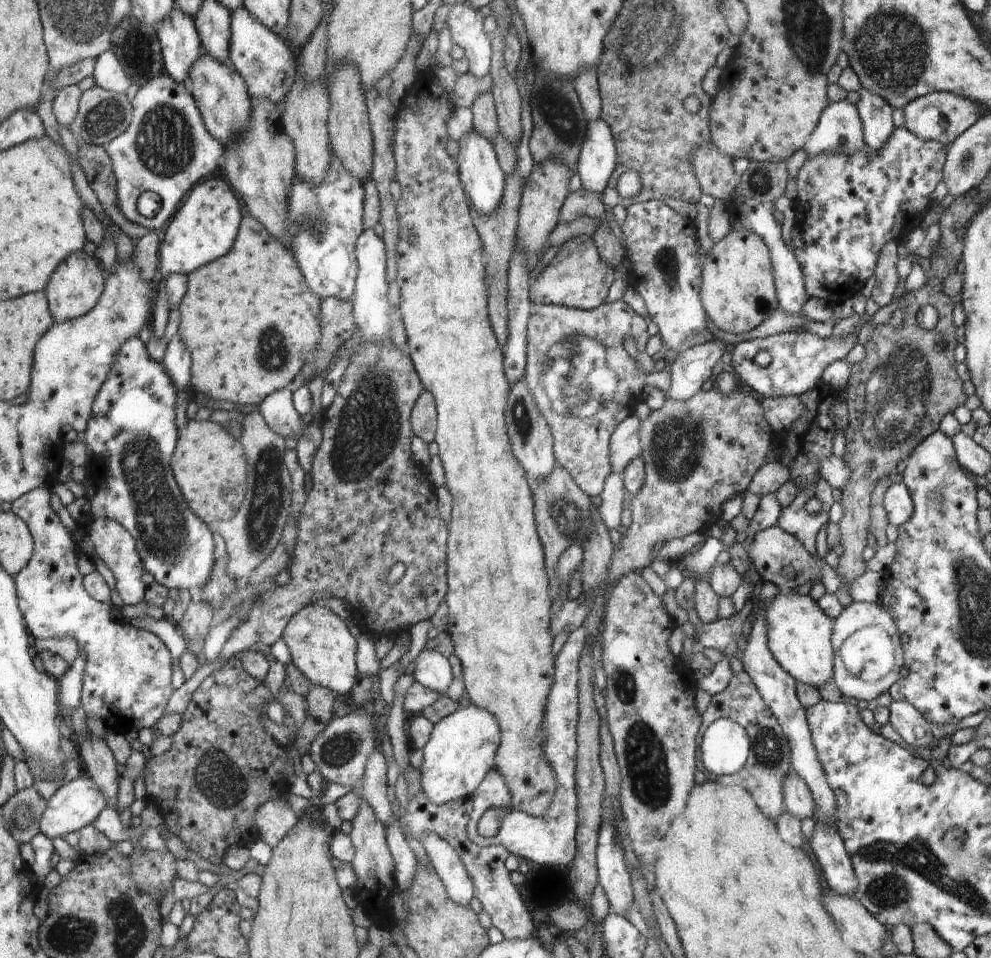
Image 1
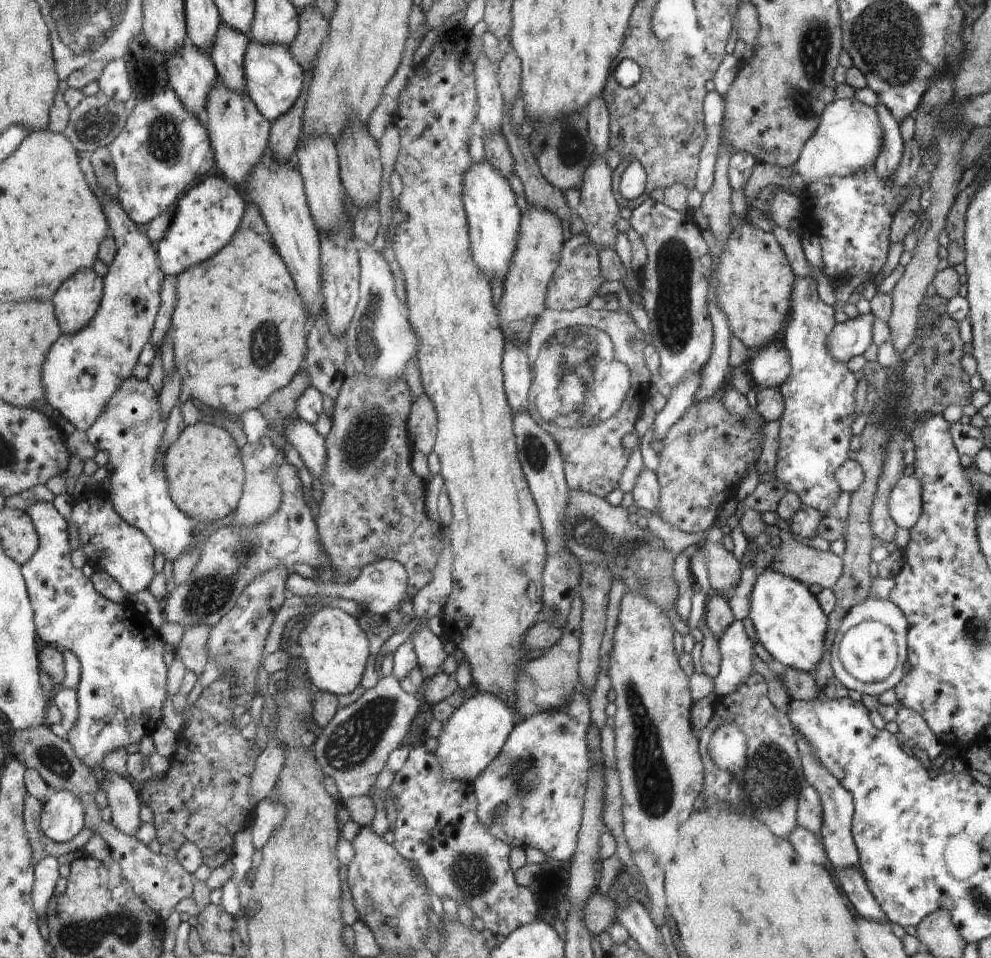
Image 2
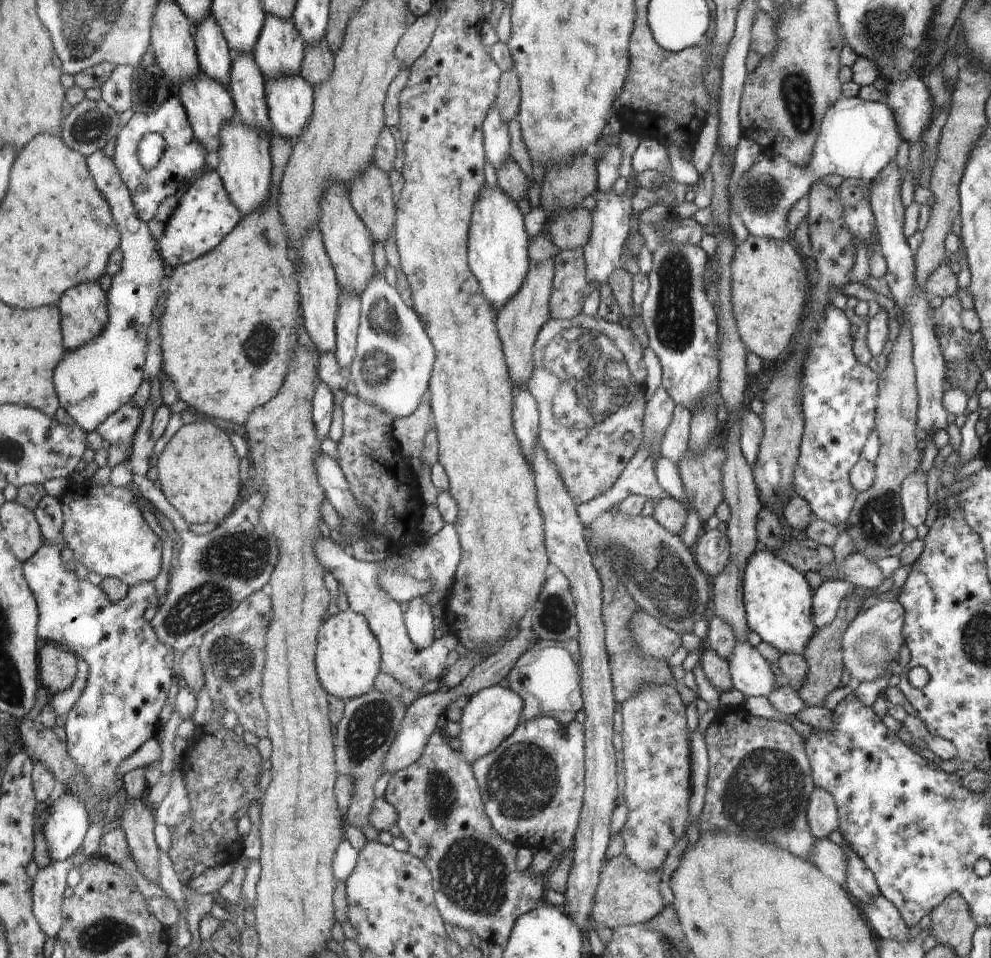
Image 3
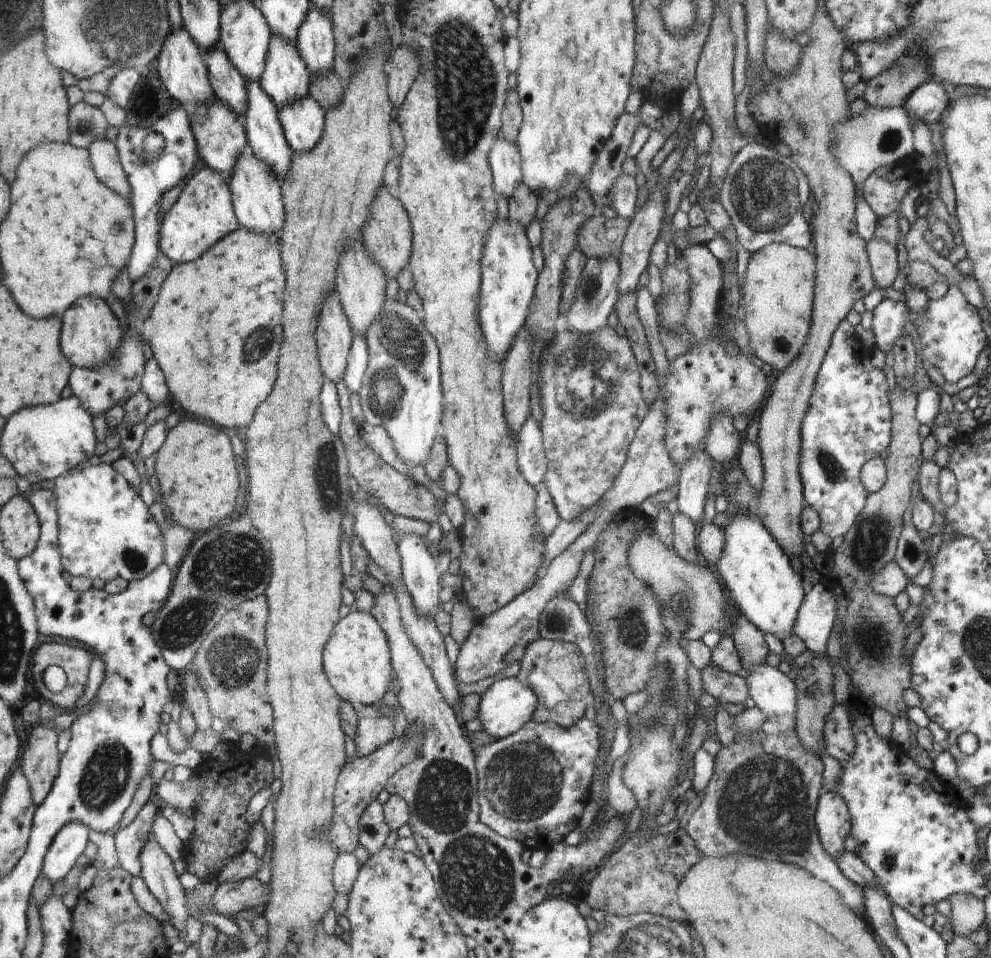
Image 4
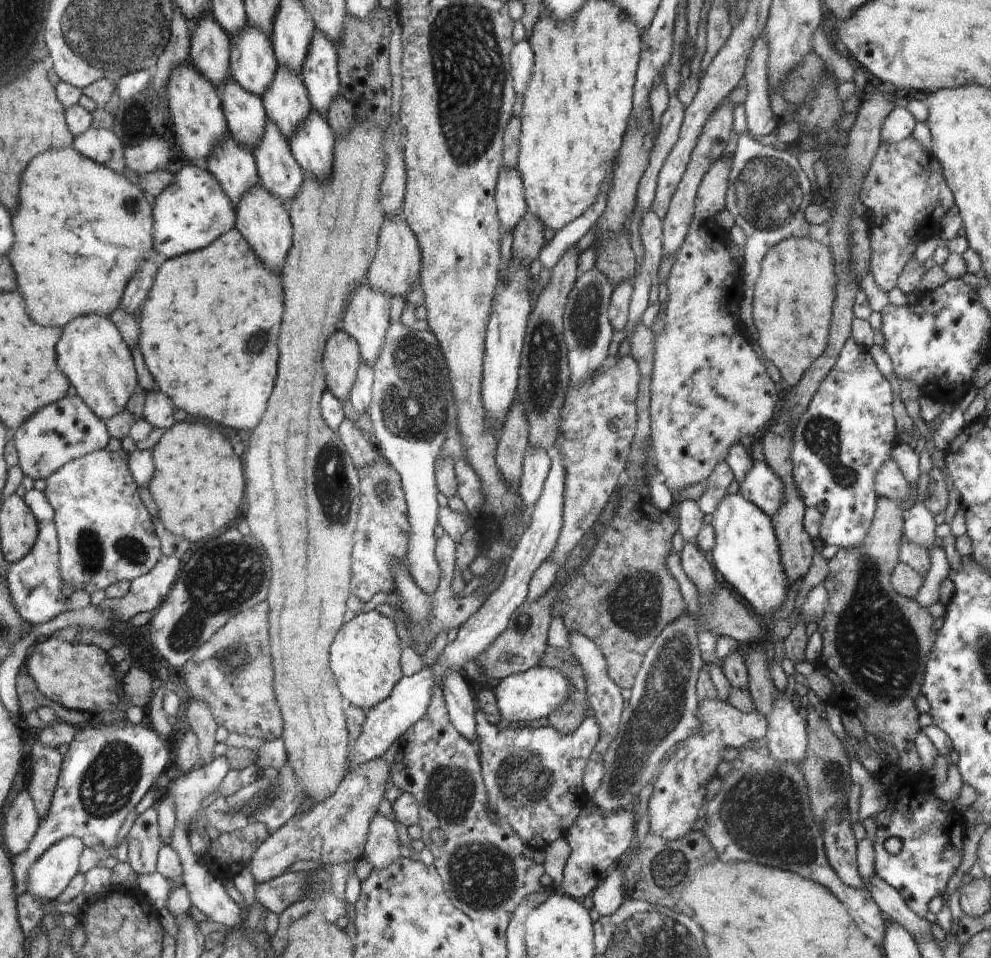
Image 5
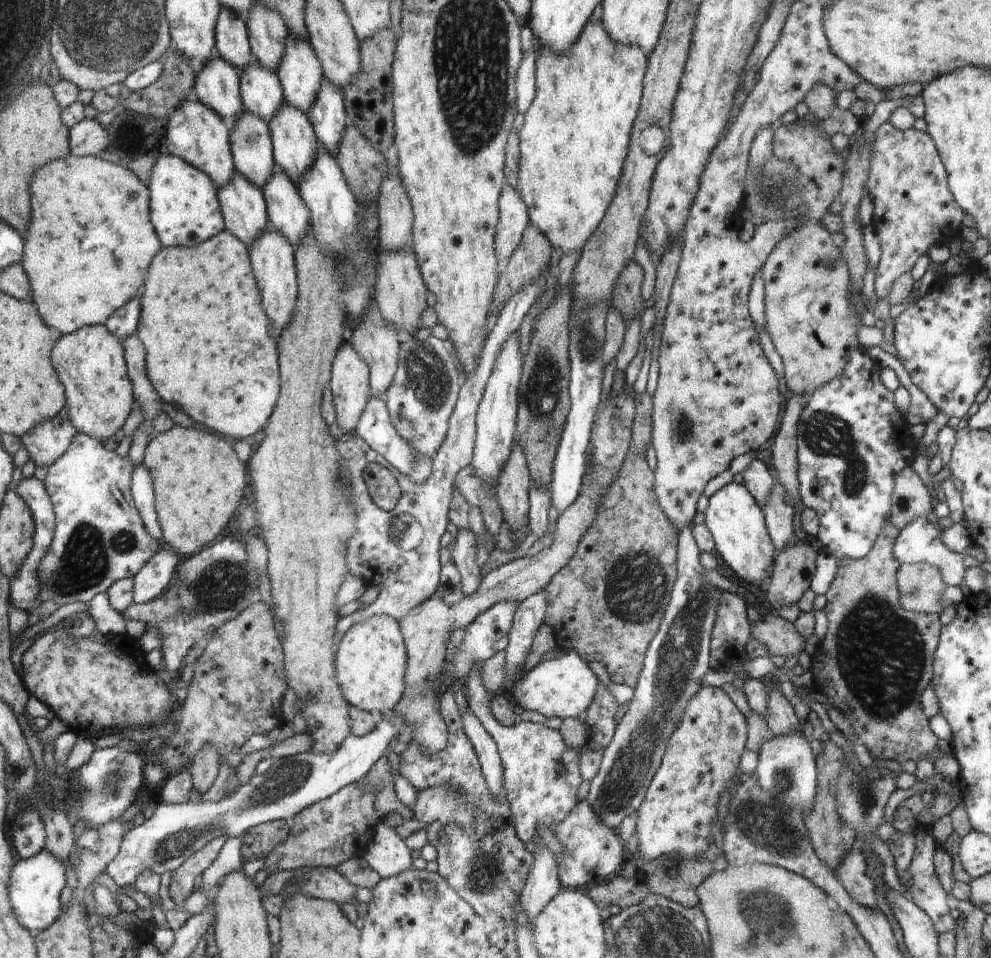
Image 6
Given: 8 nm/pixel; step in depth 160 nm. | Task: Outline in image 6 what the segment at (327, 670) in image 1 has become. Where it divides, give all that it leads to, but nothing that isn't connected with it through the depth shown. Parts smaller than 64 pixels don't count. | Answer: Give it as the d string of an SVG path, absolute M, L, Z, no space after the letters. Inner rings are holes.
M372 615L362 619L354 623L353 625L346 625L346 632L342 636L340 640L340 644L338 645L338 650L336 652L336 660L334 660L334 664L336 664L336 680L338 680L338 686L340 686L340 690L342 690L342 694L345 694L349 703L352 703L352 706L359 708L360 710L369 712L371 714L388 714L392 712L399 704L399 702L403 698L403 694L406 690L406 670L407 670L407 647L406 640L403 638L402 627L399 625L399 622L388 615Z

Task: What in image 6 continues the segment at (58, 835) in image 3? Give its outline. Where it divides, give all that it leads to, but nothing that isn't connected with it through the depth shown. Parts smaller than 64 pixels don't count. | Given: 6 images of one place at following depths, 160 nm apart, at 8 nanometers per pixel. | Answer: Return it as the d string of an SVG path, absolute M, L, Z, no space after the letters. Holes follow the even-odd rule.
M43 850L34 857L20 859L11 878L11 902L20 924L34 933L39 933L48 924L56 921L62 908L58 898L64 886L66 886L66 866L54 853Z

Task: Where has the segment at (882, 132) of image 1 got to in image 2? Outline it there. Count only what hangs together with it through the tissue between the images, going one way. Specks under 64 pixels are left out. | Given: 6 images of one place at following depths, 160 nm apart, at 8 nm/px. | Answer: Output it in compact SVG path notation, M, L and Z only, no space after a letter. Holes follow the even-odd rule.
M881 103L874 107L874 110L880 116L880 126L884 128L884 146L873 167L880 178L892 180L892 174L902 160L905 142L894 116Z

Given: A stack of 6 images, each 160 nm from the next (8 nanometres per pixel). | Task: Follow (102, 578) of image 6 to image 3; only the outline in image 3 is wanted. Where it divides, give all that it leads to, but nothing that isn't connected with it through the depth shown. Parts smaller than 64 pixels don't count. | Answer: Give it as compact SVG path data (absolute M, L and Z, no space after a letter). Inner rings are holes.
M87 482L84 486L70 486L60 496L64 511L64 538L67 538L68 547L72 548L76 562L82 562L89 572L96 572L102 578L120 579L129 588L140 583L151 583L162 569L163 543L144 522L136 504L135 492L136 486L132 484L116 487L109 482L102 487L94 487Z

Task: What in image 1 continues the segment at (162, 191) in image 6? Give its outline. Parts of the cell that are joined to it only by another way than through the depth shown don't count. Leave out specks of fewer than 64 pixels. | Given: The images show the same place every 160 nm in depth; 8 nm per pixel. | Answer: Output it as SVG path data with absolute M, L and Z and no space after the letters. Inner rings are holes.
M222 178L200 182L185 198L168 226L160 246L159 277L172 273L189 275L196 269L231 252L242 224L240 202Z

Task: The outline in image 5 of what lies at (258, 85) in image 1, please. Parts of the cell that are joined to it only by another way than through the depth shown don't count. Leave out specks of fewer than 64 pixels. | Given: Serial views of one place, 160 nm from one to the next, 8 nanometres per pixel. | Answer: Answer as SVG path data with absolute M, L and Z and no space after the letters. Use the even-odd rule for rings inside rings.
M312 109L298 133L291 136L292 154L304 172L304 176L312 175L319 179L327 179L333 171L335 132L327 119Z

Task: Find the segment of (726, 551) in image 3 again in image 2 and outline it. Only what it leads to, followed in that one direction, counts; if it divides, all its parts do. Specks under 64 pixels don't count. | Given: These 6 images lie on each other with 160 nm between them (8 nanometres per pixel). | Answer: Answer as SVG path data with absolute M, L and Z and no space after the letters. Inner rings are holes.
M710 541L702 547L702 550L704 550L704 560L706 560L712 592L724 592L739 584L740 563L733 556L732 550Z

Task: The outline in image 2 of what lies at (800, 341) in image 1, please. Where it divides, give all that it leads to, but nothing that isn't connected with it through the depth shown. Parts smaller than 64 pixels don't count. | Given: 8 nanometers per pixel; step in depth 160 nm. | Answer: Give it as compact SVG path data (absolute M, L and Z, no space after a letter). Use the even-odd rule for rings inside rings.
M860 314L844 323L836 323L828 337L828 352L838 362L849 362L851 357L863 355L873 343L874 314ZM772 342L768 348L760 348L758 352L751 352L748 360L748 370L754 378L754 382L760 386L770 386L770 388L779 389L786 380L791 379L790 355L783 344Z

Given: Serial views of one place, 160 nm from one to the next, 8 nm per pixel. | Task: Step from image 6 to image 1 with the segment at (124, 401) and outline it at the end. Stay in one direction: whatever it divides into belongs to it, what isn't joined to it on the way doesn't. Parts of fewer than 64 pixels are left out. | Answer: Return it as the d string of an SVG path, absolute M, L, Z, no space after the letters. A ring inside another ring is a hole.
M84 249L77 250L76 254L72 254L72 258L60 262L58 272L52 275L52 282L48 284L48 290L43 290L55 321L69 321L88 314L98 304L104 292L104 281L100 268L96 266L96 260L88 256Z

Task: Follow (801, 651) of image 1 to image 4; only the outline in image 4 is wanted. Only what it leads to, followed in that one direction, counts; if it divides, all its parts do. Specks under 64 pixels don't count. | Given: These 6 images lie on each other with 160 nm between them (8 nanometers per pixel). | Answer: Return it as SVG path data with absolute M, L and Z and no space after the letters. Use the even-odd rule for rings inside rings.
M730 503L726 512L732 515L733 521L722 528L725 534L725 547L722 558L717 562L715 569L724 579L724 584L734 600L733 604L764 635L774 634L779 639L786 638L787 634L792 635L800 605L804 600L802 580L792 570L788 555L776 542L767 527L755 516L754 511L749 510L748 515L738 515L735 507Z

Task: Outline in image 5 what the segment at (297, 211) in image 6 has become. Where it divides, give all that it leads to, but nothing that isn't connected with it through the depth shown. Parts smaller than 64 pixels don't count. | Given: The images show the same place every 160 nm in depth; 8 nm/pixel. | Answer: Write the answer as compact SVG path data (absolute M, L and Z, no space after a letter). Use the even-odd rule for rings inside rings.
M267 119L263 137L260 137L255 151L261 182L288 204L302 189L306 177L292 154L287 136L272 119Z

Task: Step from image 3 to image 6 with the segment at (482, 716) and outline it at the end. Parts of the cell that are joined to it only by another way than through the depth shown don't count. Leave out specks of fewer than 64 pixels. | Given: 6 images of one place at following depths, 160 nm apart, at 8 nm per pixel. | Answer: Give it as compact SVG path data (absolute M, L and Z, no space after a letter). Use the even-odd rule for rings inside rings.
M569 648L561 658L542 660L530 671L521 673L507 694L519 712L534 710L548 719L553 716L577 718L591 705L599 684L599 678L588 668L588 663L580 658L578 652Z

